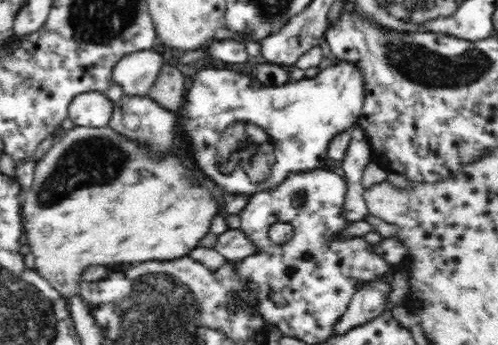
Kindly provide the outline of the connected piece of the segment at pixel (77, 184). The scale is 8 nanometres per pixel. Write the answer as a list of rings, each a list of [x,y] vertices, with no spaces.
[[[75,125],[69,129],[61,139],[53,143],[48,151],[36,163],[34,170],[34,179],[30,190],[21,195],[22,210],[21,217],[24,217],[24,226],[27,228],[27,242],[31,246],[31,252],[35,254],[37,262],[37,272],[49,280],[49,284],[59,290],[58,294],[65,299],[65,304],[71,298],[78,295],[79,282],[81,282],[81,272],[87,266],[93,264],[133,264],[133,262],[147,262],[147,260],[173,260],[173,258],[181,258],[187,256],[191,250],[195,250],[201,242],[201,238],[205,238],[211,230],[211,222],[213,218],[219,214],[219,202],[215,200],[215,196],[199,182],[199,178],[195,176],[195,172],[177,158],[177,152],[171,150],[171,156],[167,158],[157,158],[149,154],[149,148],[145,148],[143,144],[137,144],[130,138],[123,136],[120,132],[113,130],[111,127],[84,127]]]

